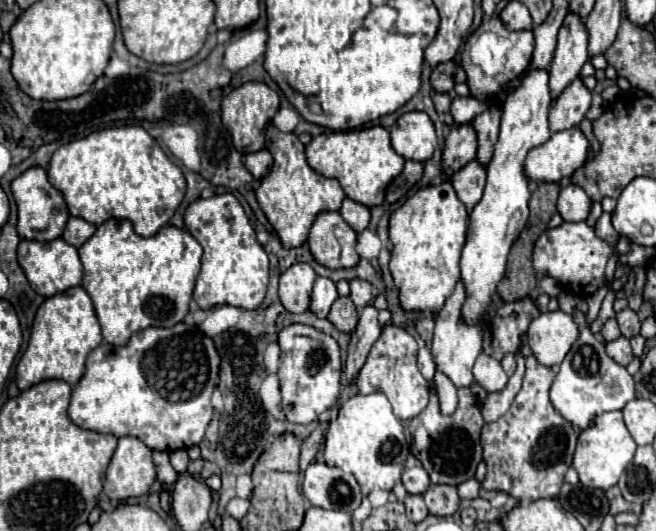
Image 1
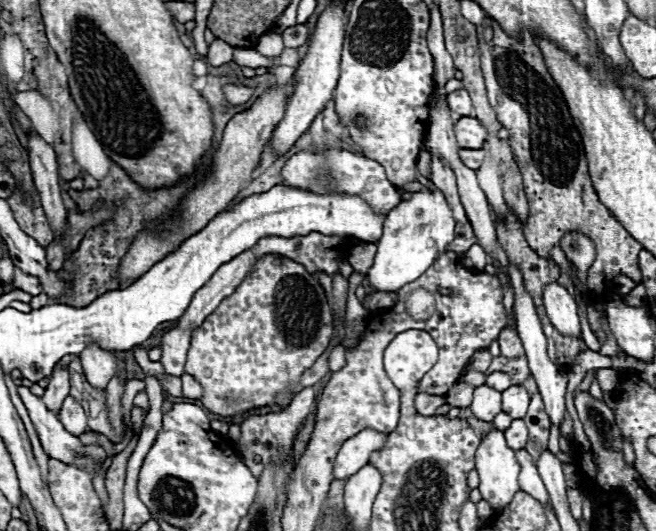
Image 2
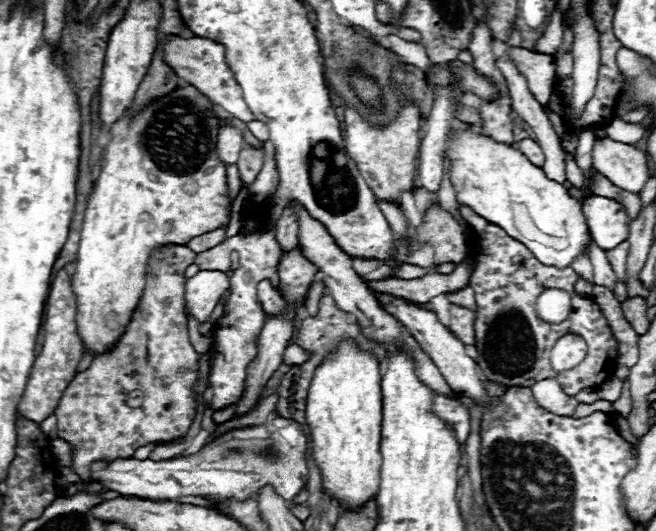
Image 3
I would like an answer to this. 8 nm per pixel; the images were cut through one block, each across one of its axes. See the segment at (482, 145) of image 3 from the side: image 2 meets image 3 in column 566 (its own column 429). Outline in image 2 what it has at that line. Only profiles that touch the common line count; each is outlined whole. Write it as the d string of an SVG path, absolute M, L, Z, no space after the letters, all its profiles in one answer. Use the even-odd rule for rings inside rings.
M436 190L414 192L410 200L402 200L386 216L384 234L378 240L378 252L368 282L374 292L398 292L402 286L420 278L434 262L436 252L454 240L454 218L448 202Z

